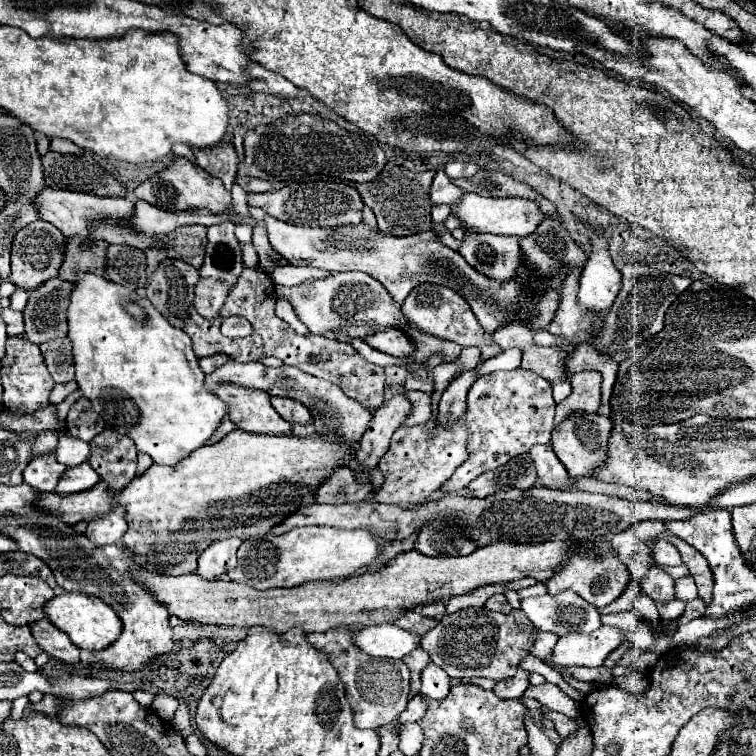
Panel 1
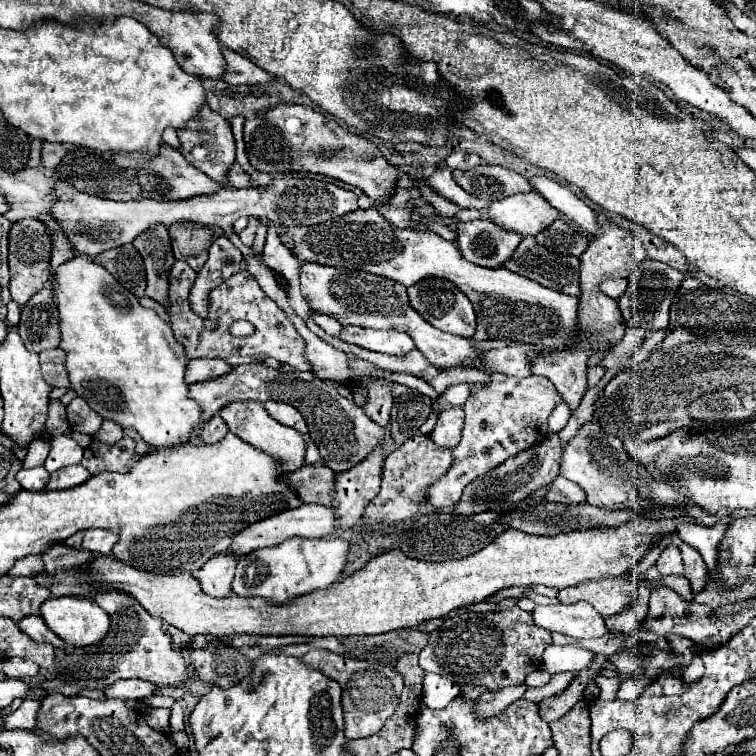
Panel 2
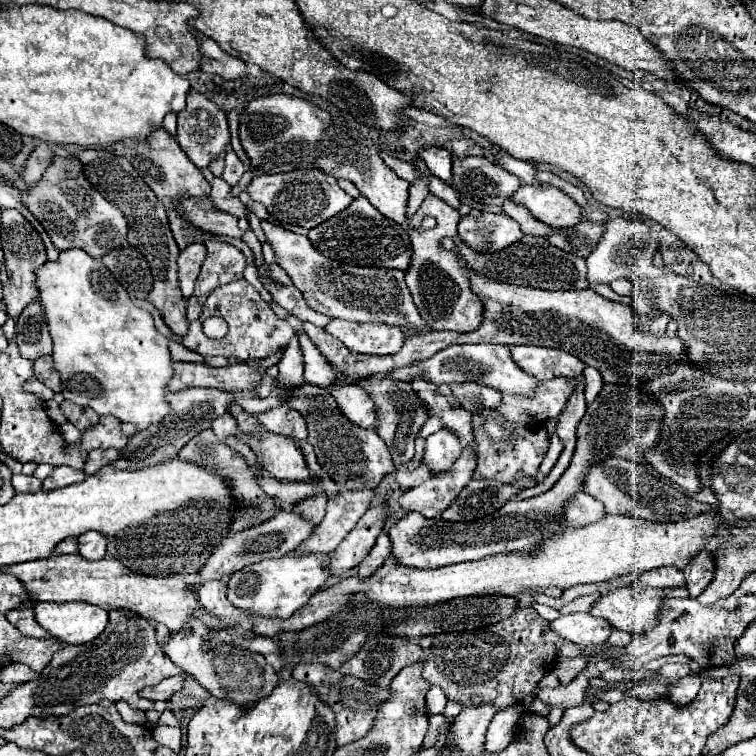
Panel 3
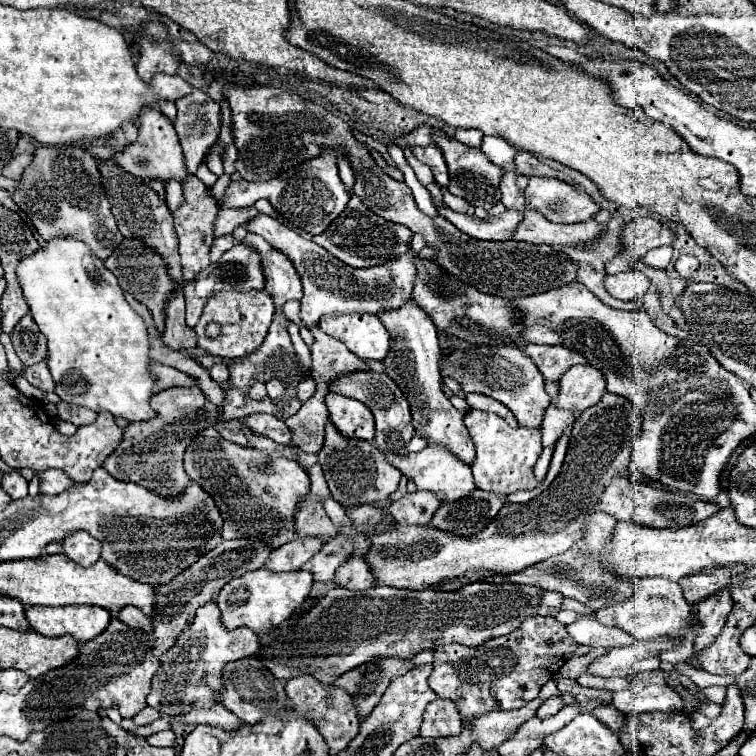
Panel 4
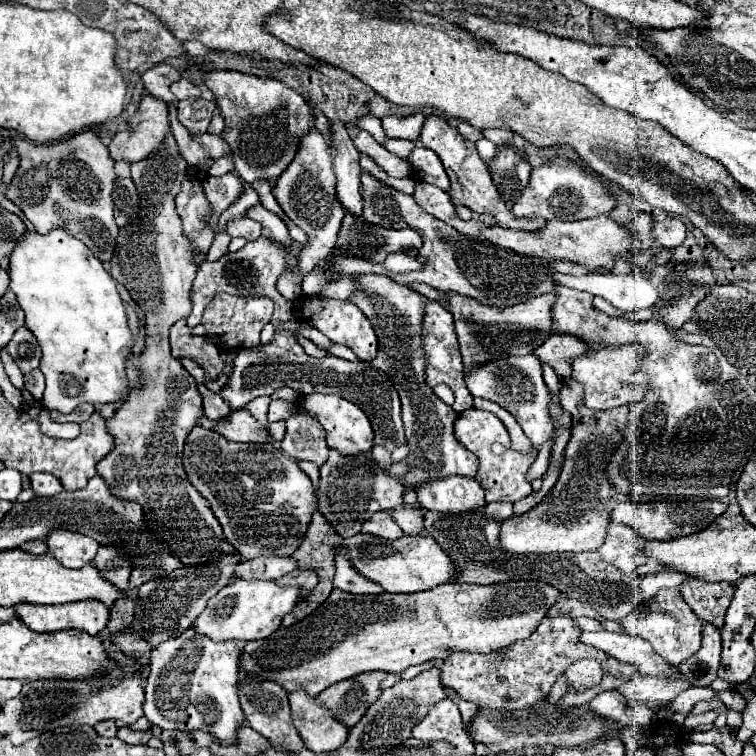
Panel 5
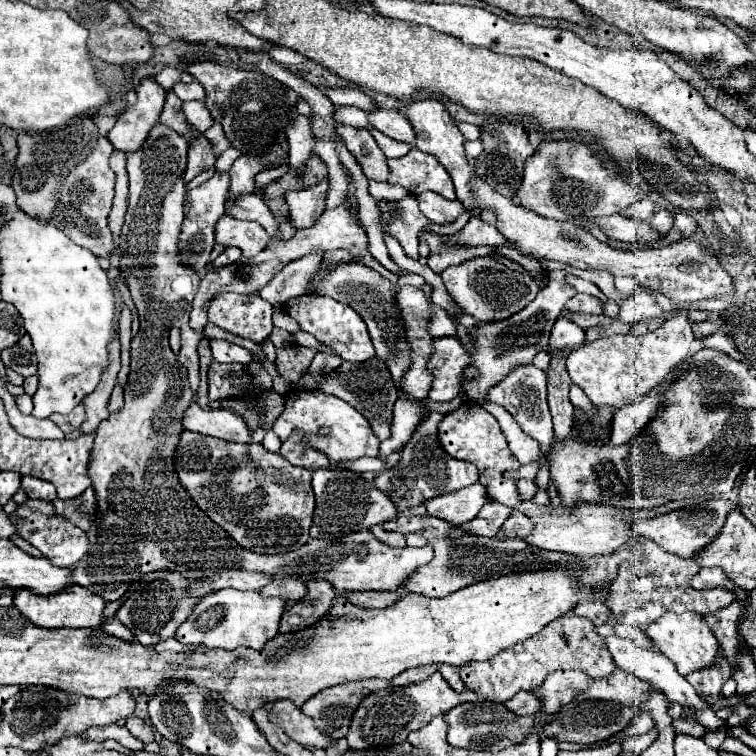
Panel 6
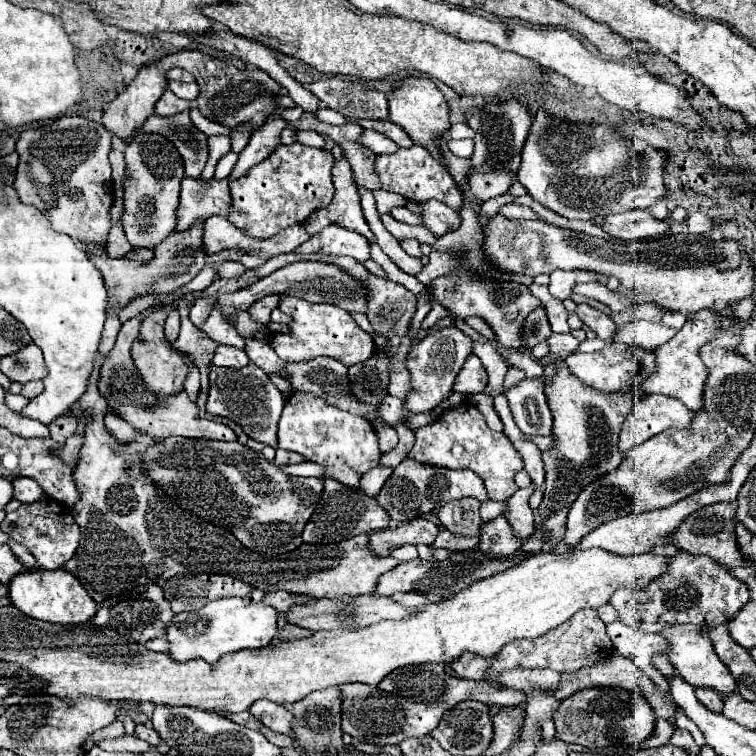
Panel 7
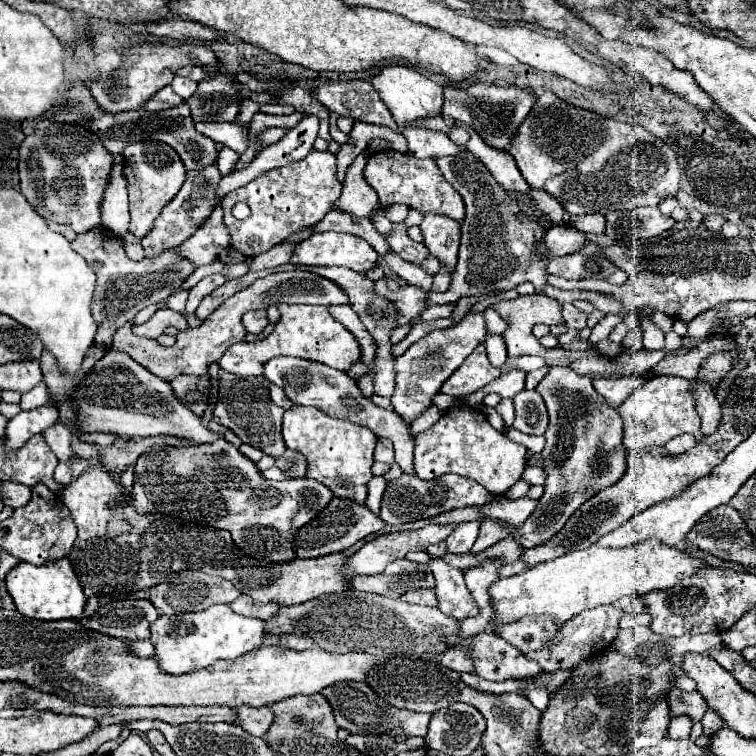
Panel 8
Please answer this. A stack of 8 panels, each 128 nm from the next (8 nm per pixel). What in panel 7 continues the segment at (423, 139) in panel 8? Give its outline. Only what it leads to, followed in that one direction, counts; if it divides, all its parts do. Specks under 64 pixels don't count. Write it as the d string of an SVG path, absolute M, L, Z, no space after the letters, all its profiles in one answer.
M448 140L448 148L454 156L470 158L474 152L474 142L472 140Z

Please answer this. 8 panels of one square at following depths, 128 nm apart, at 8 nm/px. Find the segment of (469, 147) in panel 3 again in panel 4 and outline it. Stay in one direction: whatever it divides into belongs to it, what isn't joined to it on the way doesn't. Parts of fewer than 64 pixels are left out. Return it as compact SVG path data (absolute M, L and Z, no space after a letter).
M458 128L458 130L456 130L456 134L454 134L454 138L456 138L456 140L464 142L466 146L474 146L474 148L478 148L478 146L480 146L482 136L484 136L484 134L482 134L480 130L476 130L476 128Z

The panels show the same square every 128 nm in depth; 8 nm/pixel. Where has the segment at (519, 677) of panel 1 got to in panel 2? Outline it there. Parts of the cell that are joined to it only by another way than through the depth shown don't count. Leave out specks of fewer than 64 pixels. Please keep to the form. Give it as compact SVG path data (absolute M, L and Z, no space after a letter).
M508 686L508 690L500 690L498 694L484 692L478 696L474 710L480 714L480 718L494 718L496 714L504 712L512 702L520 700L526 692L526 686Z

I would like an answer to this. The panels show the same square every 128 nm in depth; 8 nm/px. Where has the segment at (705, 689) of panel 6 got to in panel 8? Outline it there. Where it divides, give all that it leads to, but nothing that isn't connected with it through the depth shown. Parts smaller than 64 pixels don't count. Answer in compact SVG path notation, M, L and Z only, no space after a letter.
M708 710L706 714L704 714L704 720L702 720L702 726L704 726L704 730L702 730L702 736L706 738L706 744L710 746L710 738L724 726L724 722L720 722L720 716L718 714L712 714L712 710Z

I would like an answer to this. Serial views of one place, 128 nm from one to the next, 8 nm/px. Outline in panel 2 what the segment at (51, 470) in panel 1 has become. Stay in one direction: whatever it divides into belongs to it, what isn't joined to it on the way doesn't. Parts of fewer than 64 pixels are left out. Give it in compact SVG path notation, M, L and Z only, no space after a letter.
M42 466L30 468L30 470L20 470L20 472L16 474L16 480L20 482L20 486L22 486L24 490L34 490L34 492L44 490L48 478L50 478L50 474L48 474Z

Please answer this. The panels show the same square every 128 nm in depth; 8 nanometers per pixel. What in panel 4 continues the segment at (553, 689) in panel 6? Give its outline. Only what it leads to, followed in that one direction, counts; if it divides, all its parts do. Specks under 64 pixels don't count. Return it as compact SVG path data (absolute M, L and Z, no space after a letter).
M636 642L634 646L628 648L612 648L608 650L604 656L596 658L590 666L588 666L588 674L594 676L632 676L634 674L634 664L646 656L654 656L660 654L662 650L674 648L672 642L668 642L668 646L664 646L664 642L652 642L652 646L644 646L642 642Z

